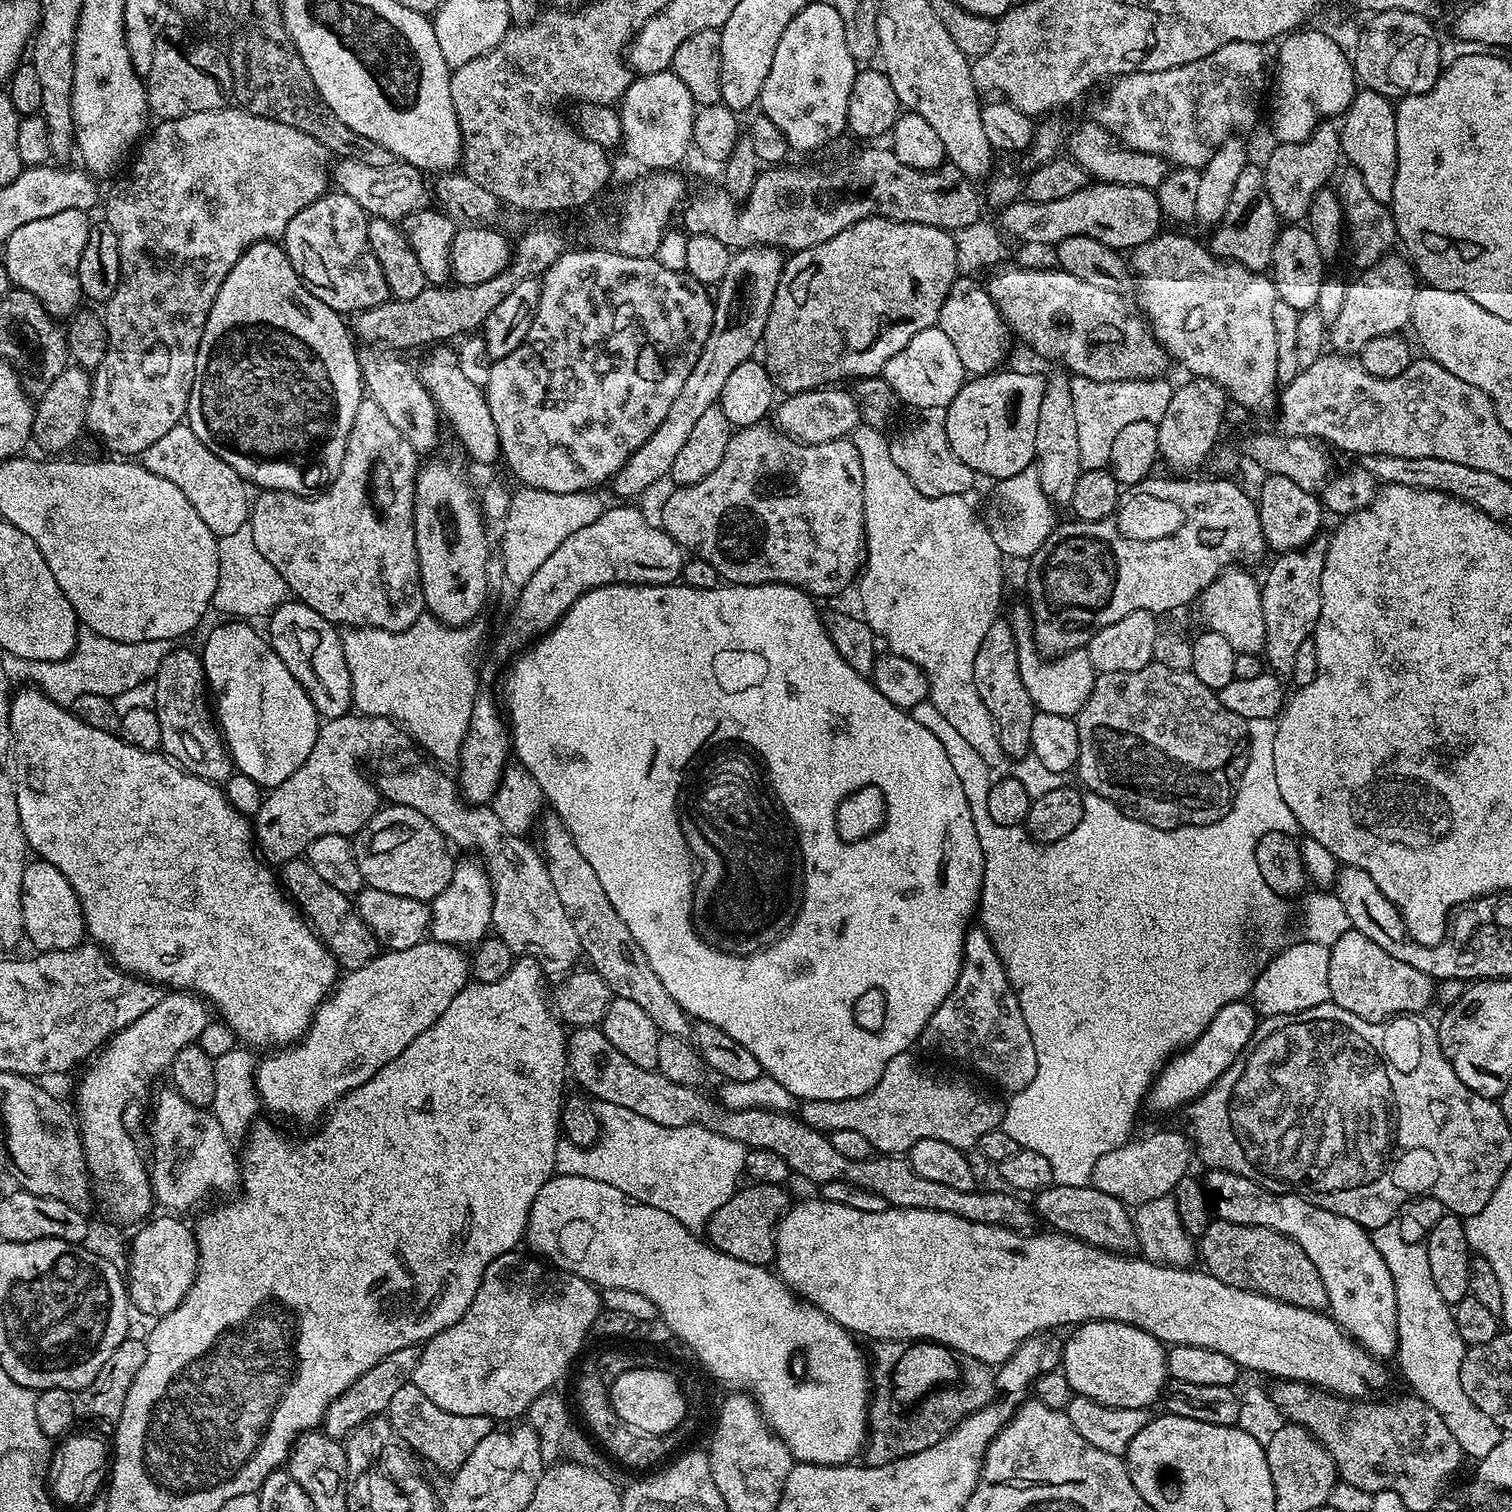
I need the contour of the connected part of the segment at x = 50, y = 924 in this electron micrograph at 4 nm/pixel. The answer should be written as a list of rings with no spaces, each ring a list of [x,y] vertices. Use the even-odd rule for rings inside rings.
[[[39,858],[25,863],[22,874],[22,914],[24,933],[38,952],[72,949],[86,934],[84,915],[73,887],[56,866]]]

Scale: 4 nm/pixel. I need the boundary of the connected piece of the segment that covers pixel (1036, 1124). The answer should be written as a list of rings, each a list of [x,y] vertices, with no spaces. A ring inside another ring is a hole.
[[[1091,794],[1084,796],[1082,822],[1078,822],[1078,826],[1074,826],[1074,830],[1070,830],[1070,834],[1066,834],[1066,838],[1056,840],[1053,844],[1040,843],[1031,839],[1027,831],[1020,826],[1000,826],[997,828],[994,818],[986,818],[986,814],[982,816],[982,814],[976,813],[977,810],[970,810],[974,830],[978,836],[978,846],[981,847],[982,858],[984,859],[984,877],[982,878],[982,890],[980,891],[980,903],[978,905],[978,924],[990,938],[998,958],[1004,964],[1010,986],[1018,998],[1022,1018],[1026,1018],[1026,1030],[1030,1030],[1030,1042],[1034,1042],[1034,1054],[1038,1058],[1038,1070],[1034,1074],[1034,1082],[1030,1082],[1028,1088],[1015,1093],[1009,1099],[1012,1101],[1007,1101],[1002,1127],[1006,1134],[1010,1134],[1010,1138],[1014,1138],[1014,1142],[1018,1142],[1020,1148],[1034,1150],[1034,1154],[1042,1154],[1042,1158],[1046,1158],[1046,1162],[1050,1162],[1054,1184],[1087,1188],[1092,1183],[1092,1171],[1098,1162],[1098,1158],[1102,1158],[1102,1154],[1110,1154],[1110,1150],[1114,1150],[1118,1146],[1127,1144],[1133,1135],[1132,1123],[1136,1120],[1136,1111],[1142,1108],[1145,1103],[1148,1090],[1151,1088],[1157,1072],[1164,1067],[1169,1058],[1187,1048],[1200,1037],[1202,1030],[1206,1030],[1206,1026],[1210,1026],[1214,1014],[1218,1014],[1221,1004],[1224,1004],[1224,972],[1220,972],[1220,912],[1224,912],[1224,900],[1244,900],[1244,896],[1248,896],[1248,876],[1256,876],[1258,865],[1248,864],[1248,856],[1224,856],[1224,832],[1196,832],[1198,824],[1186,824],[1179,828],[1155,828],[1146,822],[1126,816],[1121,808],[1114,806],[1114,802]]]

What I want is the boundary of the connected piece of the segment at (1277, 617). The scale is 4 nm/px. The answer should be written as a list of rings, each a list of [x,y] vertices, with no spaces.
[[[1317,538],[1296,552],[1281,552],[1262,576],[1260,597],[1262,618],[1266,618],[1266,664],[1281,678],[1291,677],[1298,646],[1316,631],[1318,614],[1322,610],[1322,566],[1328,549],[1323,539]]]

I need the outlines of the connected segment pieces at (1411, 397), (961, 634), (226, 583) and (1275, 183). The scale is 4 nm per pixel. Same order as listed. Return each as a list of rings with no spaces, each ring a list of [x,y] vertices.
[[[1323,354],[1312,366],[1301,368],[1294,382],[1283,385],[1278,396],[1279,427],[1287,435],[1315,437],[1320,442],[1329,440],[1344,452],[1357,452],[1360,458],[1446,458],[1446,462],[1474,466],[1474,470],[1490,470],[1490,474],[1510,472],[1502,462],[1502,458],[1506,460],[1506,433],[1509,429],[1500,421],[1500,413],[1491,398],[1482,394],[1478,386],[1454,378],[1450,370],[1427,358],[1413,359],[1411,366],[1402,370],[1398,378],[1374,378],[1374,374],[1360,365],[1359,359],[1348,354],[1331,355]]]
[[[861,423],[860,427],[856,428],[852,431],[852,435],[850,437],[852,445],[856,447],[858,450],[858,458],[862,458],[862,486],[864,487],[864,547],[866,549],[866,555],[864,558],[864,563],[862,565],[862,571],[859,573],[858,576],[858,588],[860,584],[860,608],[859,611],[863,619],[871,626],[872,631],[874,632],[875,636],[878,637],[883,643],[886,642],[886,648],[894,653],[899,654],[900,657],[908,658],[910,661],[914,662],[915,665],[919,666],[920,669],[923,670],[924,673],[927,674],[927,682],[928,682],[928,693],[929,693],[929,700],[931,701],[933,707],[938,710],[940,716],[946,719],[946,722],[950,724],[950,726],[954,727],[954,730],[957,734],[961,735],[962,740],[964,742],[969,743],[970,748],[974,749],[978,752],[978,756],[981,761],[981,765],[983,767],[996,768],[998,767],[1003,761],[1006,760],[1006,755],[1004,753],[1003,748],[999,742],[999,737],[997,736],[996,724],[993,722],[993,718],[986,706],[984,706],[984,702],[982,702],[982,698],[980,698],[980,694],[978,693],[978,689],[974,683],[974,659],[976,657],[976,653],[982,644],[982,640],[986,634],[986,631],[992,623],[998,618],[997,612],[1000,608],[1000,590],[1004,586],[1004,563],[1006,563],[1005,557],[1001,555],[1000,550],[998,548],[997,543],[994,542],[994,538],[991,537],[991,530],[988,528],[987,519],[983,515],[981,517],[978,513],[972,509],[972,504],[970,499],[965,498],[963,495],[961,496],[952,496],[952,497],[924,497],[918,490],[915,489],[914,483],[907,477],[906,473],[903,473],[902,470],[898,468],[898,465],[895,464],[893,459],[890,456],[890,444],[889,444],[889,437],[887,435],[883,436],[884,432],[881,431],[879,427],[872,427],[866,423]]]
[[[243,524],[233,534],[217,539],[218,544],[218,585],[212,595],[213,609],[234,618],[252,620],[254,616],[267,618],[278,605],[285,603],[290,596],[288,583],[278,570],[262,557],[254,546],[253,532],[248,524]]]
[[[1320,122],[1316,129],[1302,142],[1297,144],[1277,143],[1276,149],[1268,156],[1268,161],[1263,161],[1264,181],[1266,182],[1266,194],[1270,194],[1270,202],[1274,202],[1274,210],[1281,221],[1300,222],[1307,217],[1310,210],[1310,202],[1314,194],[1329,183],[1328,180],[1337,175],[1338,169],[1342,164],[1342,153],[1340,151],[1340,130],[1335,123]]]

